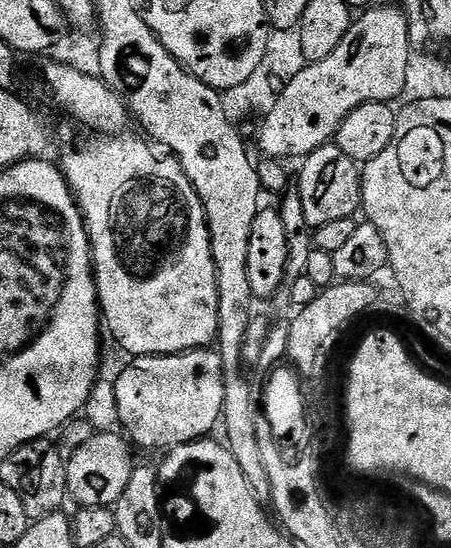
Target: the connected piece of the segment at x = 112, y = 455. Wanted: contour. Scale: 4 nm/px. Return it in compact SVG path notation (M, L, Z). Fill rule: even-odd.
M91 433L87 442L82 442L74 450L74 455L66 458L66 475L68 476L68 494L78 501L79 507L109 506L120 500L128 480L136 465L135 451L131 443L121 433Z

